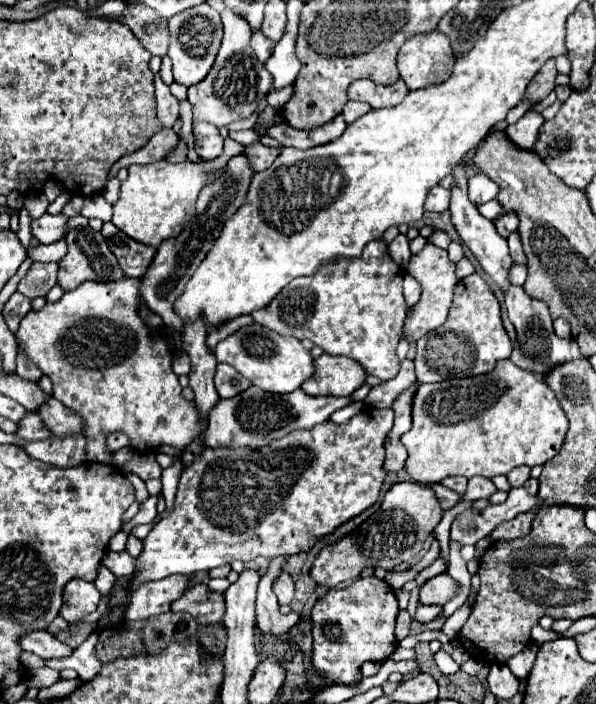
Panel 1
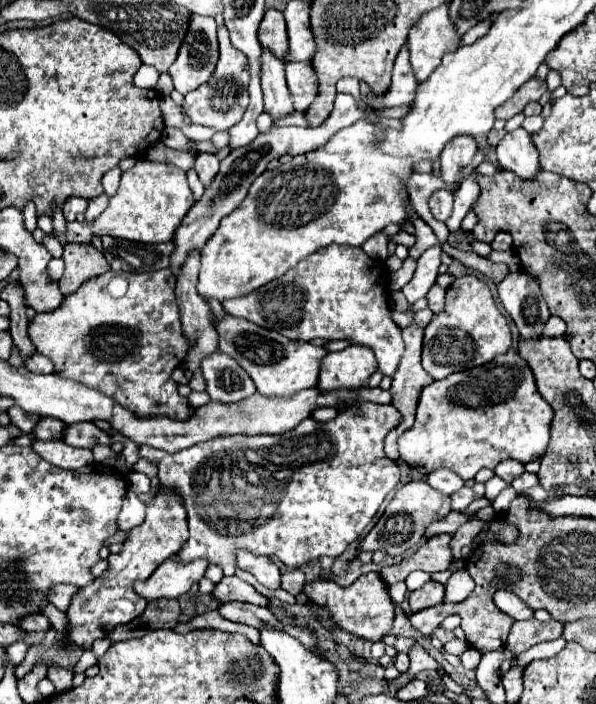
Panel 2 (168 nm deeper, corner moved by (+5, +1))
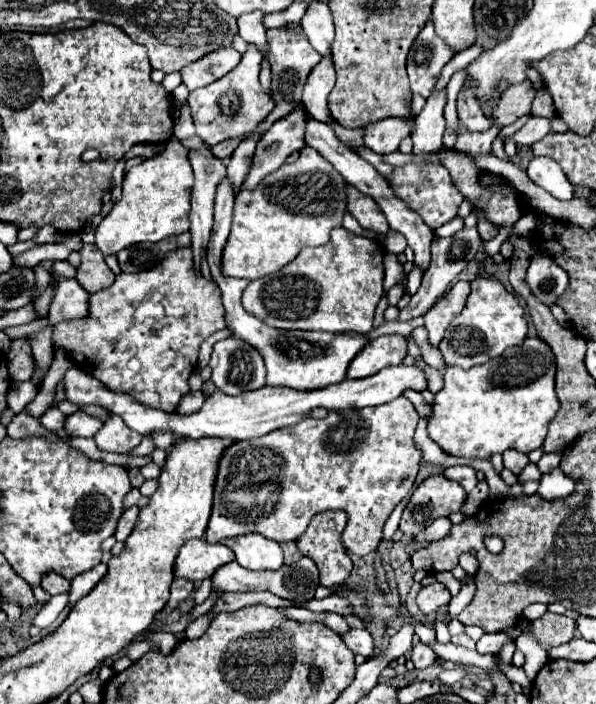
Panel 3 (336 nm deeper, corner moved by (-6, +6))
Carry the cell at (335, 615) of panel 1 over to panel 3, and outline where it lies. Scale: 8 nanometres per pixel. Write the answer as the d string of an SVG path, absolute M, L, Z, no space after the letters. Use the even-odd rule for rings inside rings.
M326 510L320 512L312 518L312 522L308 524L308 530L296 540L296 546L300 550L302 556L308 556L316 562L318 570L320 570L320 582L322 586L334 586L334 584L342 584L346 582L346 578L350 576L352 570L352 560L346 554L346 548L342 546L342 532L346 528L348 516L344 510Z

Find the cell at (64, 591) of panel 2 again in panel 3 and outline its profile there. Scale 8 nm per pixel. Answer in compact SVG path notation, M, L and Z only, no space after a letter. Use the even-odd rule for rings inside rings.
M56 572L46 574L46 576L42 578L42 584L40 584L40 586L42 586L42 590L44 590L44 592L48 592L50 596L70 590L70 582L68 582L66 578L62 578L60 574L56 574Z

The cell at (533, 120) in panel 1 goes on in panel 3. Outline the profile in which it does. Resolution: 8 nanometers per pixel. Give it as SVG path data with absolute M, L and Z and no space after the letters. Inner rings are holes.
M534 158L528 166L528 178L550 192L558 200L572 200L574 198L574 188L564 176L562 168L552 160L552 158Z

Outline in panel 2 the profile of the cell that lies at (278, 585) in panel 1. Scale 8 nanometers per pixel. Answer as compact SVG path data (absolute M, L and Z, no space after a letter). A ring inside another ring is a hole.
M241 551L237 555L237 567L249 571L263 587L275 591L281 587L281 571L269 557L255 557L249 551Z

